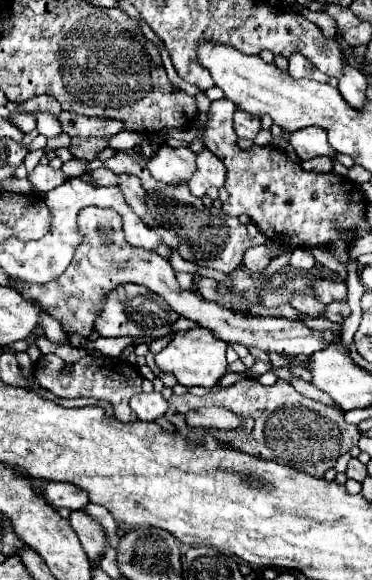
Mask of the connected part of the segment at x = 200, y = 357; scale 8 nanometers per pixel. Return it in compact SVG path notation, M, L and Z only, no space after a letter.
M206 328L178 332L174 336L174 340L162 352L156 354L156 366L166 374L174 374L178 384L182 384L186 388L190 388L190 386L208 386L208 388L212 388L226 374L226 368L228 368L226 348L228 348L228 344L218 340Z

